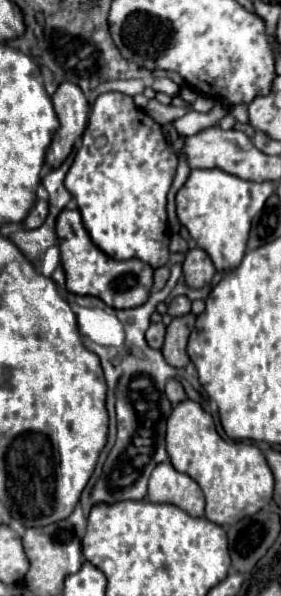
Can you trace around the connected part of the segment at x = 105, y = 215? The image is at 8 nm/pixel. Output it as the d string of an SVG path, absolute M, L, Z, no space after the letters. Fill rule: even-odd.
M105 92L91 106L89 124L83 134L83 144L65 176L65 188L77 200L83 224L111 258L129 260L139 258L153 268L169 262L169 236L165 234L167 224L167 192L171 188L177 170L177 154L165 140L161 124L157 124L145 110L137 108L133 98L123 92Z

